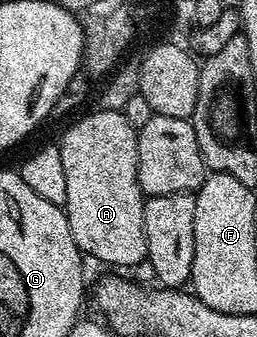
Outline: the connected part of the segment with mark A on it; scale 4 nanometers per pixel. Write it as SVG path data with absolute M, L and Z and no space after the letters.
M96 108L93 114L88 114L85 118L78 119L65 132L64 139L59 139L58 142L60 151L62 152L62 169L66 171L66 213L68 215L68 223L70 224L70 232L74 236L74 244L78 244L81 255L87 256L89 259L91 259L90 257L97 258L98 261L105 262L108 266L136 266L139 262L143 263L148 256L146 232L144 231L144 200L146 195L140 190L140 185L138 184L137 133L137 127L132 126L130 120L126 120L123 112Z

